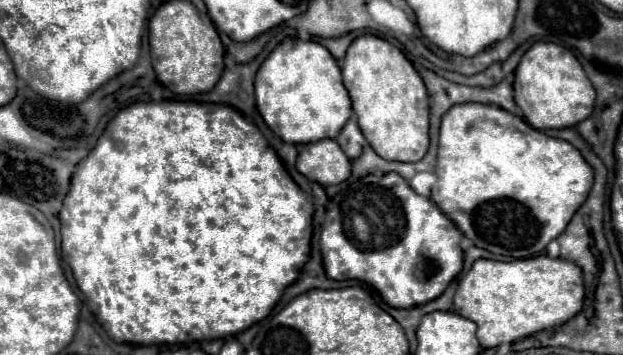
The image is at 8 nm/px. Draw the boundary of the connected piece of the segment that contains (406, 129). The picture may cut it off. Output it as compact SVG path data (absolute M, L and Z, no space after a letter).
M365 34L351 42L341 70L359 128L371 148L385 160L419 162L429 148L429 94L405 54L391 42Z

